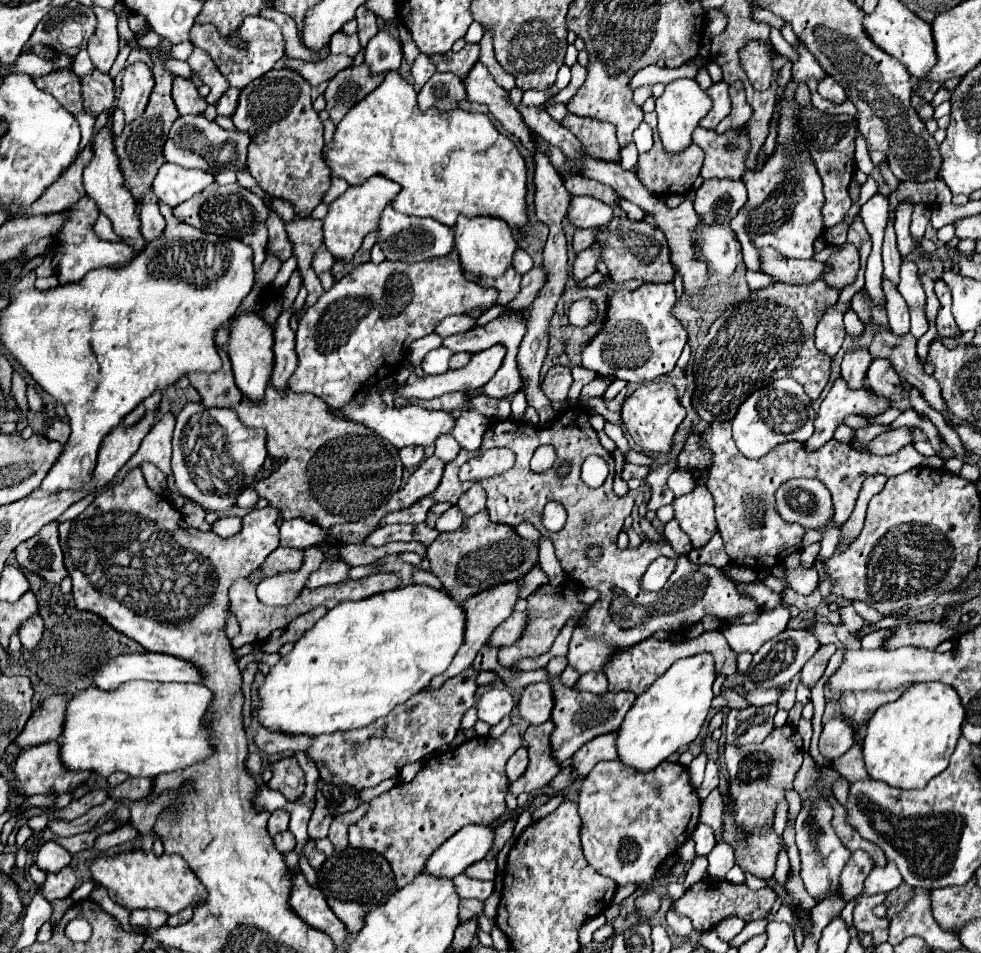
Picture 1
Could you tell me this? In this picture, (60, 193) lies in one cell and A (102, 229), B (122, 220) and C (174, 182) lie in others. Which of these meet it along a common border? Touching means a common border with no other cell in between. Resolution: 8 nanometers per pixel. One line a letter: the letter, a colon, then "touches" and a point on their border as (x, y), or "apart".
A: apart
B: touches (85, 167)
C: apart

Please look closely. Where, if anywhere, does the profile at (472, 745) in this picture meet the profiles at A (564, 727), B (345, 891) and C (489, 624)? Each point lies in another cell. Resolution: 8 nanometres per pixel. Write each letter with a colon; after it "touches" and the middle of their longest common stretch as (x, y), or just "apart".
A: apart
B: touches (383, 856)
C: apart

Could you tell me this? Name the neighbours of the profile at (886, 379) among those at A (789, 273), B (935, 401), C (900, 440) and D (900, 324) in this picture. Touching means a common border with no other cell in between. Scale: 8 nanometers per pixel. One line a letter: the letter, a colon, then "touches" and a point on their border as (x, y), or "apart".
A: apart
B: touches (892, 367)
C: apart
D: apart

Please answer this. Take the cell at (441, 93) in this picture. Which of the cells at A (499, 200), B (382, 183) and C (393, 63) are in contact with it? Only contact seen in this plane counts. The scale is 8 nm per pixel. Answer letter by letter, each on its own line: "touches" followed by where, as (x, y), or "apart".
A: touches (431, 106)
B: apart
C: apart

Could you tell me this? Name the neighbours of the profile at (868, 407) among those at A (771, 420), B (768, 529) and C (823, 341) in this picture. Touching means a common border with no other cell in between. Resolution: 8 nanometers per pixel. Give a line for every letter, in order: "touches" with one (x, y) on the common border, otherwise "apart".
A: touches (814, 428)
B: touches (816, 448)
C: apart

